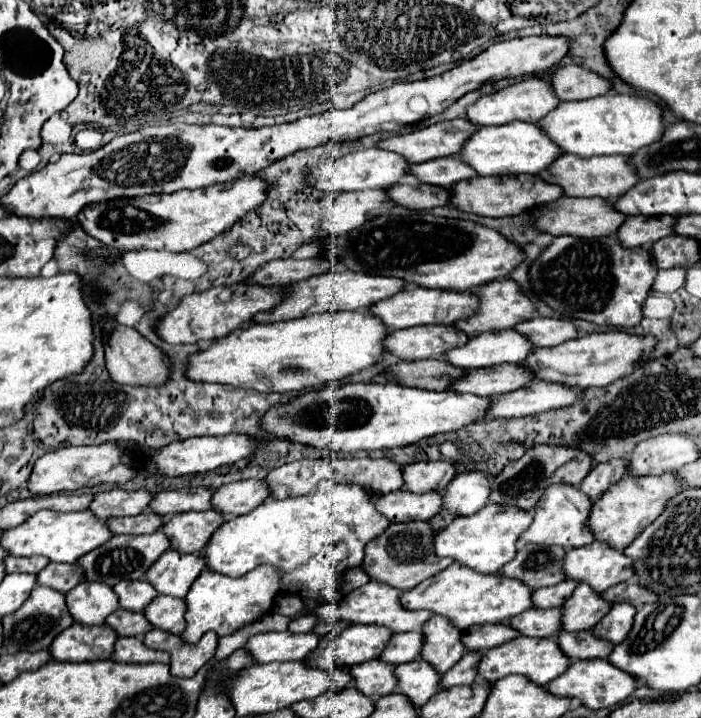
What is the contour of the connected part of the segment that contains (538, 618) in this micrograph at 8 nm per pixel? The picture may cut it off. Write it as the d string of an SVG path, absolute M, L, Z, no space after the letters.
M533 608L527 612L521 612L519 616L513 616L509 624L519 630L525 636L533 638L549 638L559 634L559 612L561 608Z

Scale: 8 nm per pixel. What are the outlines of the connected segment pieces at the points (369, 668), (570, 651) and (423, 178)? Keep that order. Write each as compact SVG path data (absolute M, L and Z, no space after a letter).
M369 660L363 664L355 664L351 668L351 674L355 678L355 688L365 696L371 696L373 700L391 694L397 688L395 666L383 664L383 660Z
M591 630L583 632L561 632L559 634L559 646L561 650L571 658L607 658L611 654L613 644L607 644L607 640L595 640L595 634Z
M449 156L449 158L435 158L435 160L429 160L423 164L413 164L409 168L409 174L425 184L439 182L439 186L443 186L441 182L445 182L451 188L459 180L473 178L475 170L469 168L467 164L463 164L457 156Z

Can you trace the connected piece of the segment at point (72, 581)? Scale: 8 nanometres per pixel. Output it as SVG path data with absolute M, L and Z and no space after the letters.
M51 562L47 568L43 568L43 572L37 574L37 584L49 586L63 594L67 594L81 582L83 582L83 568L79 568L79 564Z

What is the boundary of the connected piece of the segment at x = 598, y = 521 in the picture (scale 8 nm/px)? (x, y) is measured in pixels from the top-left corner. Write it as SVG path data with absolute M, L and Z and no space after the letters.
M663 472L661 476L627 474L623 480L619 480L619 484L613 484L599 500L593 502L587 526L597 540L603 540L613 548L623 550L627 548L627 544L631 544L631 540L635 540L635 536L639 536L639 532L643 532L643 528L647 528L647 524L655 522L661 516L667 500L671 500L671 496L679 492L679 488L681 480L677 478L677 472Z

